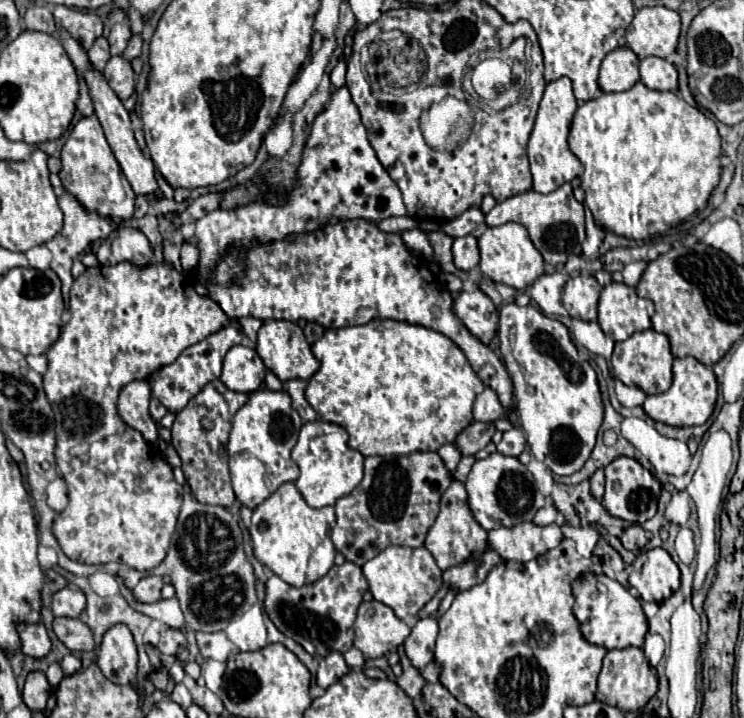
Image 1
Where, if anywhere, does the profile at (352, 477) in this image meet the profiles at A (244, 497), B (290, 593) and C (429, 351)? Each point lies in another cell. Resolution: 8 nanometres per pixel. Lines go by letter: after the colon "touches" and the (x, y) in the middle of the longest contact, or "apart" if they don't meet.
A: touches (291, 451)
B: apart
C: touches (347, 435)

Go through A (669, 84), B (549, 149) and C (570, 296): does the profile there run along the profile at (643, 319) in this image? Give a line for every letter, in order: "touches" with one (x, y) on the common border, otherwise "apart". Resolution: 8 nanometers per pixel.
A: apart
B: apart
C: touches (597, 304)

